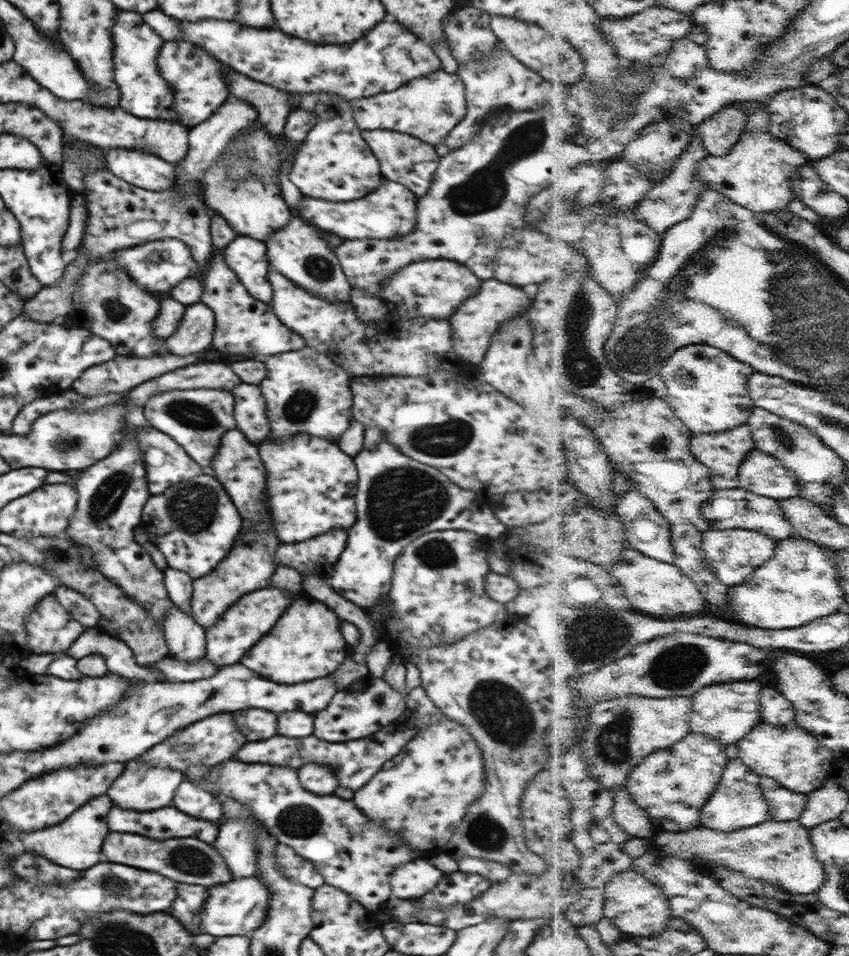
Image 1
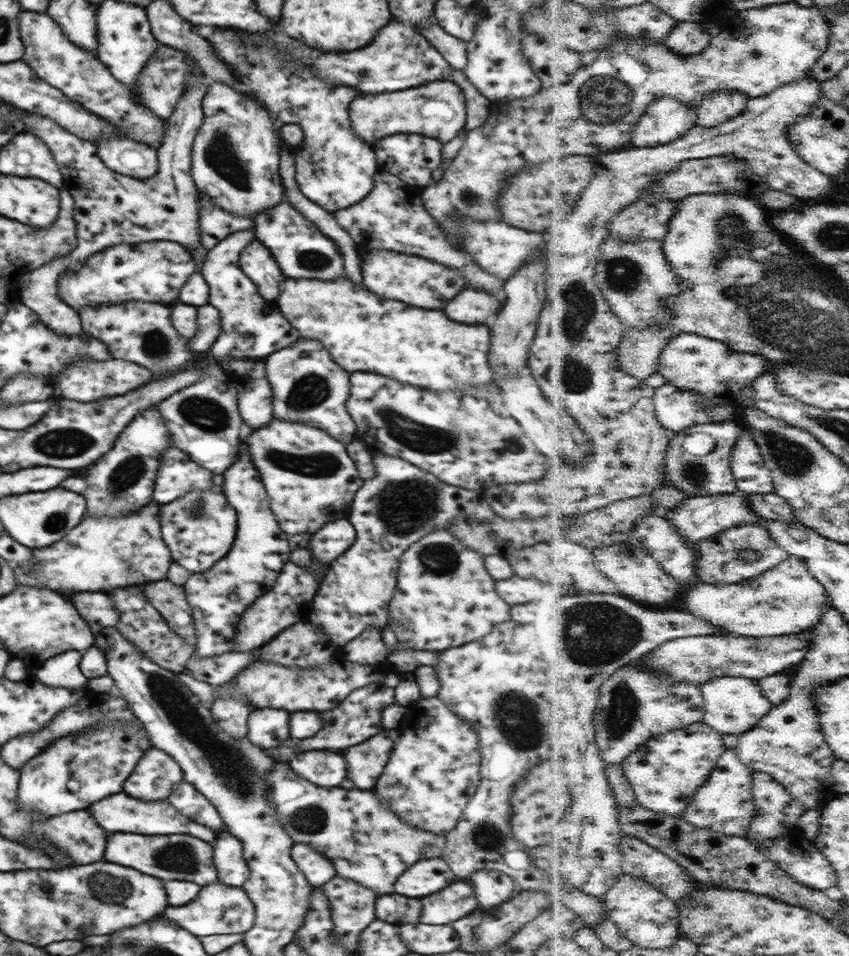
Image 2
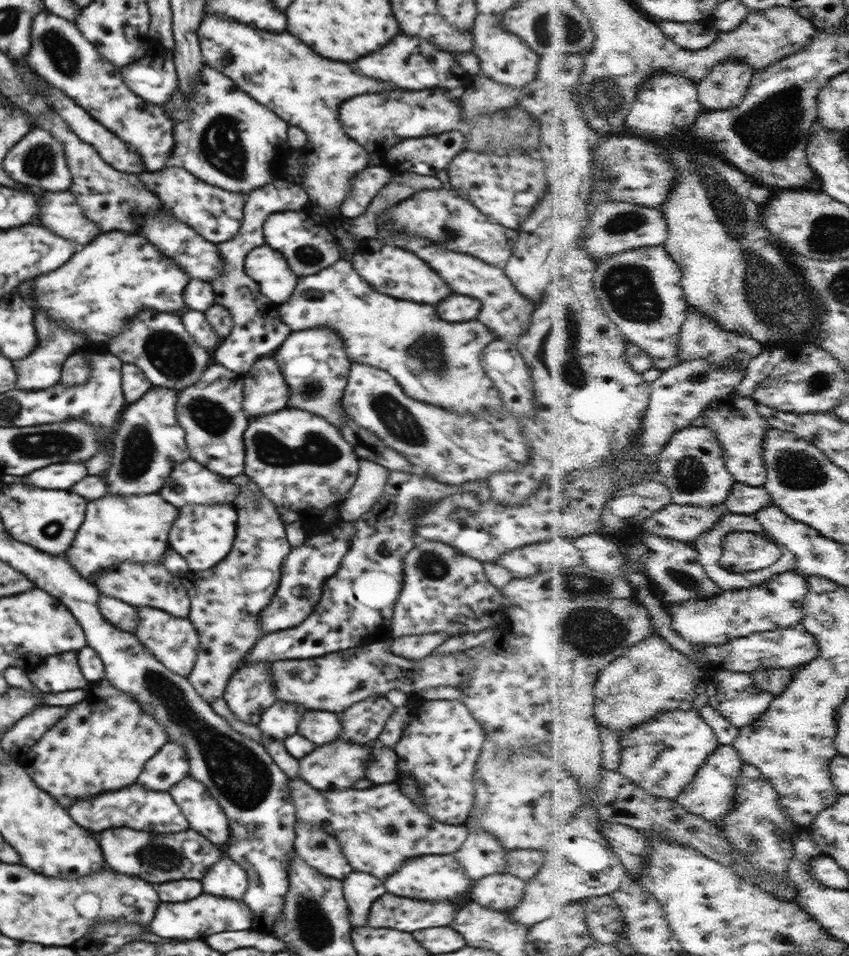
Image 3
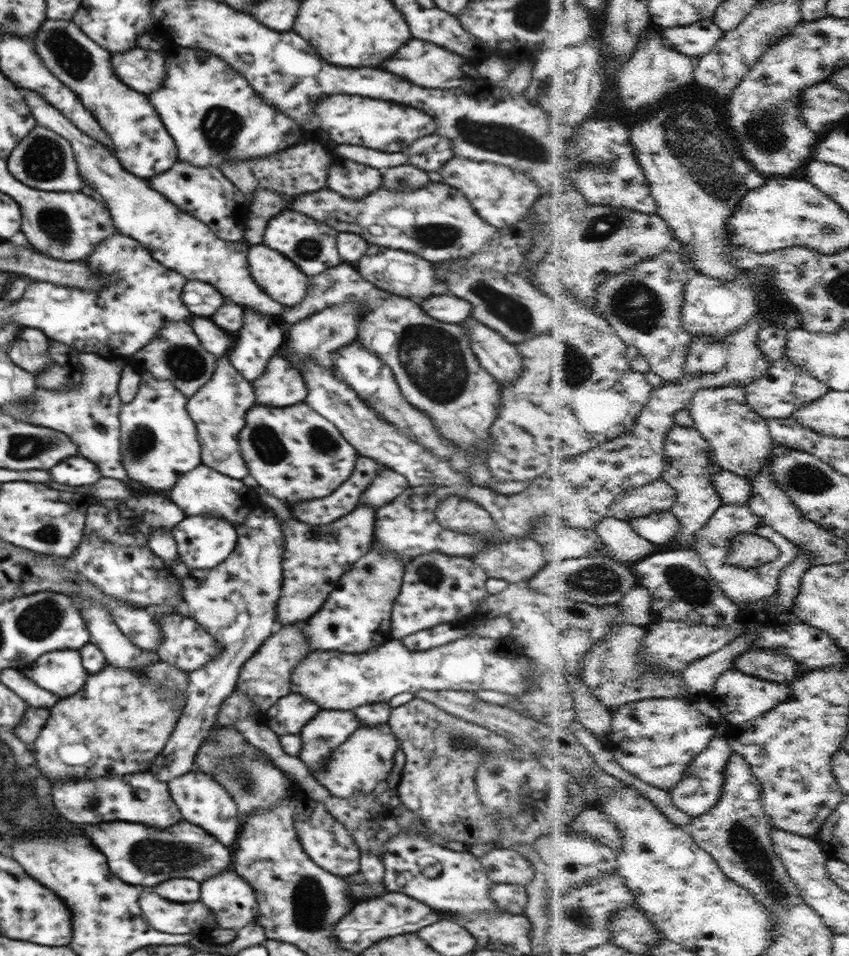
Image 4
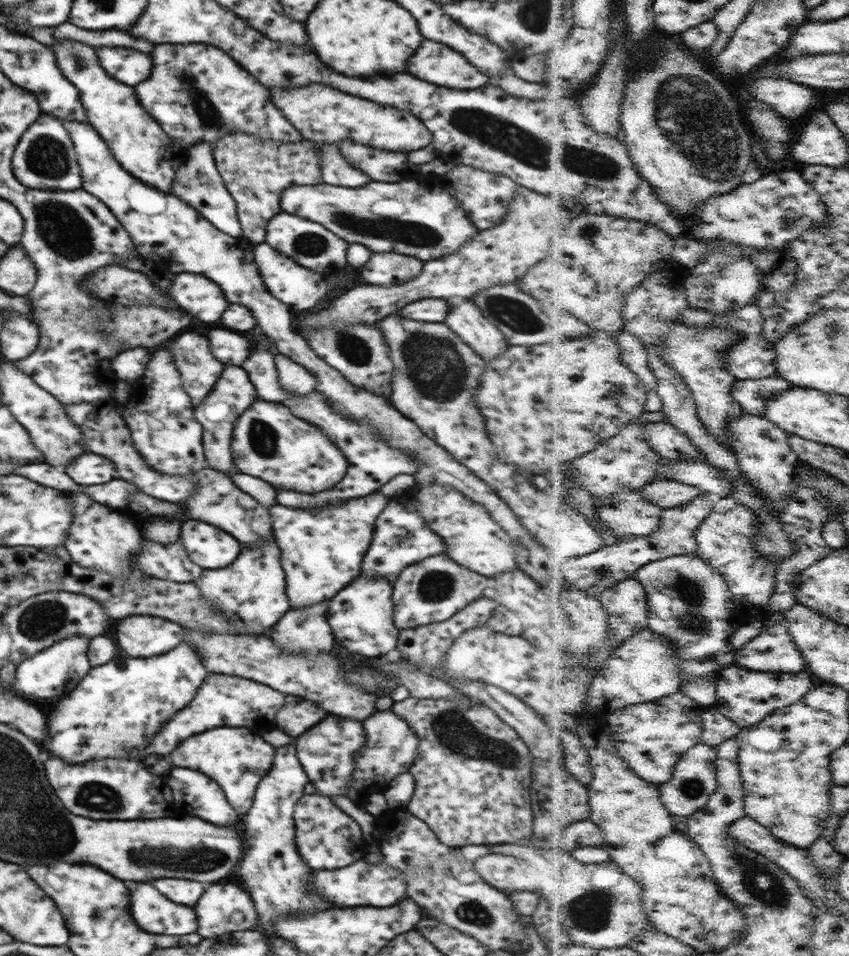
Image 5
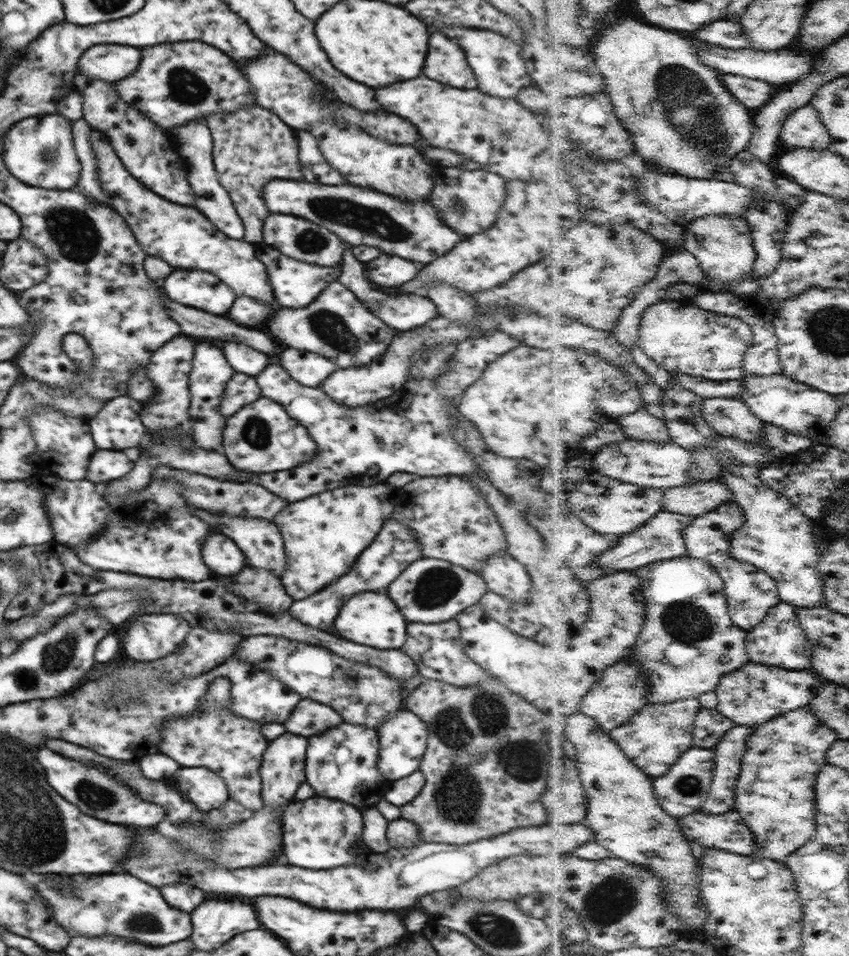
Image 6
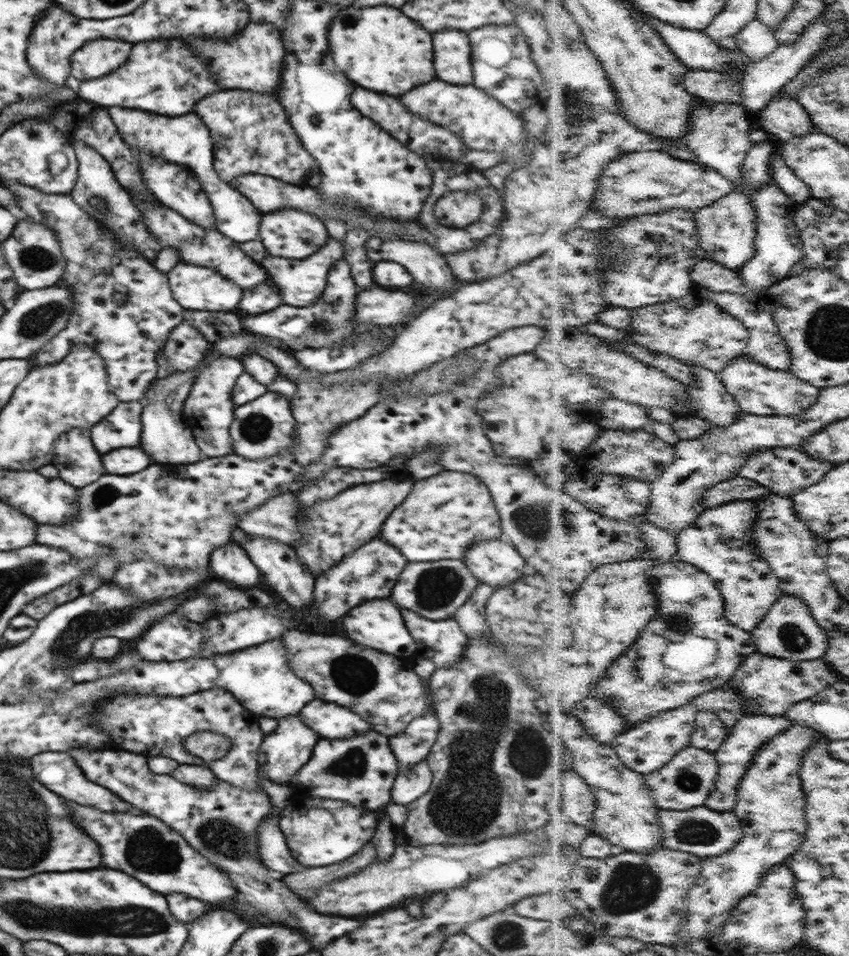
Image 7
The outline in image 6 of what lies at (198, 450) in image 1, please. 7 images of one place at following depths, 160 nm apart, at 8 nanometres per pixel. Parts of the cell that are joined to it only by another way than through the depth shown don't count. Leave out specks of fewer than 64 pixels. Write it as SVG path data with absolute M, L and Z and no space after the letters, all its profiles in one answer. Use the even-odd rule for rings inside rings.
M244 373L233 374L221 398L221 415L227 420L238 410L260 397L262 393L255 377Z

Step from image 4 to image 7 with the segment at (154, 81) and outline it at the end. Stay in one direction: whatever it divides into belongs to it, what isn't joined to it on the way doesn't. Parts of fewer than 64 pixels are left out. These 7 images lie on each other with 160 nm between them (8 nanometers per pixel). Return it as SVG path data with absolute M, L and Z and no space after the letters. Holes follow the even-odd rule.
M94 40L86 42L74 52L71 75L78 80L92 80L110 74L120 68L130 56L132 44L118 40Z

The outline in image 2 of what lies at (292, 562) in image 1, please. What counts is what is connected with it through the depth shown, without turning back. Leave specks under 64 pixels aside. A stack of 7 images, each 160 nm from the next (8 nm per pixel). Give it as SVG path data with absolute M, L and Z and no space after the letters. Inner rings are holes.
M342 518L326 523L310 537L306 548L312 558L331 564L355 541L354 525Z

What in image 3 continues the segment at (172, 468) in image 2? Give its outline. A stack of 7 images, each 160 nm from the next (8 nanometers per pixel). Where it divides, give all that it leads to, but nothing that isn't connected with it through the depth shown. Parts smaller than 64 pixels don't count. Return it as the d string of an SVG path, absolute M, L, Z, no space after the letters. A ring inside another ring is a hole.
M190 458L172 469L158 493L179 509L186 505L232 505L239 487Z

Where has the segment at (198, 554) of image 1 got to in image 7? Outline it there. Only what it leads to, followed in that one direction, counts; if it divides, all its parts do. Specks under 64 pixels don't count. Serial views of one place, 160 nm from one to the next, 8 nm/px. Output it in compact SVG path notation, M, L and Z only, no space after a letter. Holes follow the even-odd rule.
M233 540L212 551L209 566L216 576L230 580L234 586L244 590L258 588L258 582L263 580L261 572L248 558L246 551Z

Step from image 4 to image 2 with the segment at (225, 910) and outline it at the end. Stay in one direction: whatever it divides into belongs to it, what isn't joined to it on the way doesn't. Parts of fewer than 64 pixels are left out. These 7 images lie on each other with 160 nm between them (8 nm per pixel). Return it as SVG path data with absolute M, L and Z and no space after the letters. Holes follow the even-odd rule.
M222 830L217 834L213 861L218 871L217 882L242 887L248 880L250 869L243 857L242 843L232 833Z

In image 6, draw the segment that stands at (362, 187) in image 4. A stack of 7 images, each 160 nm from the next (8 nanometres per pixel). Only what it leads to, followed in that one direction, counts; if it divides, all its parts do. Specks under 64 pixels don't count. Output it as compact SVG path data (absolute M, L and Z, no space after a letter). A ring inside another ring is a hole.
M296 131L299 147L299 161L302 166L303 181L312 184L342 185L344 178L322 156L316 138L308 131Z

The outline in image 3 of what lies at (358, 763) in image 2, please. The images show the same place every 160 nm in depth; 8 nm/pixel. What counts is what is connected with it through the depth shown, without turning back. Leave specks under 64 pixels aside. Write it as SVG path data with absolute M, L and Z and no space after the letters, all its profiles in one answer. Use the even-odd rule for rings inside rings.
M380 741L371 743L374 760L370 762L365 772L365 778L374 785L394 783L397 780L398 756L393 748L387 747Z

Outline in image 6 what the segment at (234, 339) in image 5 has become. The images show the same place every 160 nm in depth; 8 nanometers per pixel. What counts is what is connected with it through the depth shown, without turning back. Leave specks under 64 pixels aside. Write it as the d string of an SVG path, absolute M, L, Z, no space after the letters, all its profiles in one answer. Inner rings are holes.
M224 342L222 346L226 360L236 373L244 373L255 377L258 372L262 372L268 364L268 356L250 348L247 344L236 344L236 342Z

